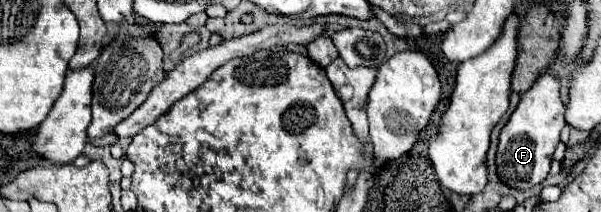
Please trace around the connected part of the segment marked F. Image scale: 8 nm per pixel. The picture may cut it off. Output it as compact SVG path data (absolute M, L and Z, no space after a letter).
M554 65L540 75L540 79L522 95L518 107L514 109L514 113L510 115L508 123L502 127L500 131L500 139L498 139L498 151L496 151L496 173L498 179L512 187L512 189L532 189L534 185L542 183L550 171L550 163L552 163L552 155L556 145L560 143L560 131L564 129L564 103L560 103L560 95L558 95L558 77L554 75Z

